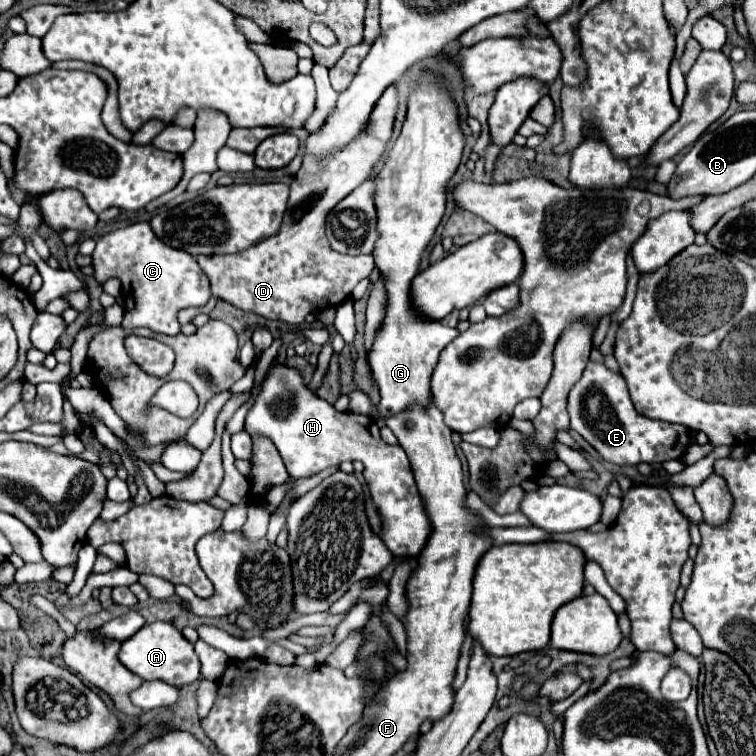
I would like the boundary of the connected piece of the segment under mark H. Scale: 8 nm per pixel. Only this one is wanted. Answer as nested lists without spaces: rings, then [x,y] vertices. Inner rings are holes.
[[[273,363],[263,381],[261,393],[247,411],[245,431],[251,437],[263,435],[271,439],[293,479],[313,477],[343,461],[361,461],[365,465],[365,481],[369,485],[373,505],[381,519],[379,537],[395,557],[417,557],[421,553],[431,533],[431,525],[425,515],[409,459],[399,445],[387,445],[379,437],[379,427],[371,417],[355,415],[351,411],[339,413],[331,403],[309,391],[299,369]]]

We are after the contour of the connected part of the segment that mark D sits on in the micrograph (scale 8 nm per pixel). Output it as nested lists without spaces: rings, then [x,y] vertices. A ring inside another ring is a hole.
[[[389,85],[373,107],[369,125],[365,127],[365,133],[357,137],[357,141],[351,141],[337,153],[329,153],[325,161],[303,157],[301,169],[291,183],[291,195],[281,231],[275,237],[265,239],[235,255],[199,255],[197,261],[211,281],[213,297],[205,307],[181,309],[179,323],[191,323],[193,317],[197,317],[199,313],[209,313],[215,307],[217,297],[243,311],[253,311],[287,325],[301,325],[311,311],[323,311],[345,301],[351,295],[351,289],[361,279],[371,275],[375,265],[371,255],[347,257],[335,253],[325,237],[325,217],[329,215],[329,209],[333,209],[333,205],[337,205],[355,187],[371,177],[375,165],[387,149],[387,141],[393,135],[397,109],[397,87]]]

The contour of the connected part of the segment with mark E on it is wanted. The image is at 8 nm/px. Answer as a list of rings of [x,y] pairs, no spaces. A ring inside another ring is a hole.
[[[587,363],[583,377],[569,391],[567,411],[571,417],[571,429],[577,431],[591,447],[595,447],[605,461],[619,467],[679,459],[681,453],[677,451],[677,445],[681,435],[685,439],[683,453],[689,447],[689,429],[685,425],[653,421],[639,415],[629,399],[625,379],[619,373],[607,369],[603,363]]]

